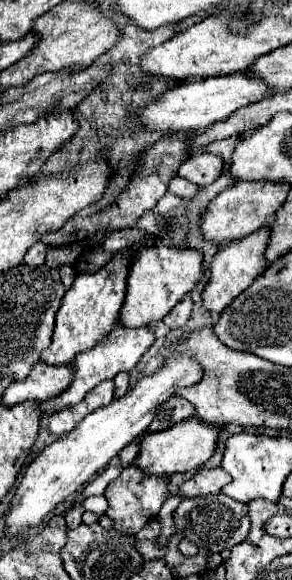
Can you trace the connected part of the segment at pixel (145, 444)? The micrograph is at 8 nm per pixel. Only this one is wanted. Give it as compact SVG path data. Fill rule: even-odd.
M189 418L189 422L179 422L177 426L171 426L169 430L145 434L141 440L141 452L135 458L135 464L155 476L171 476L177 472L189 472L199 466L203 466L217 448L217 436L219 436L219 426L201 422L201 418Z

